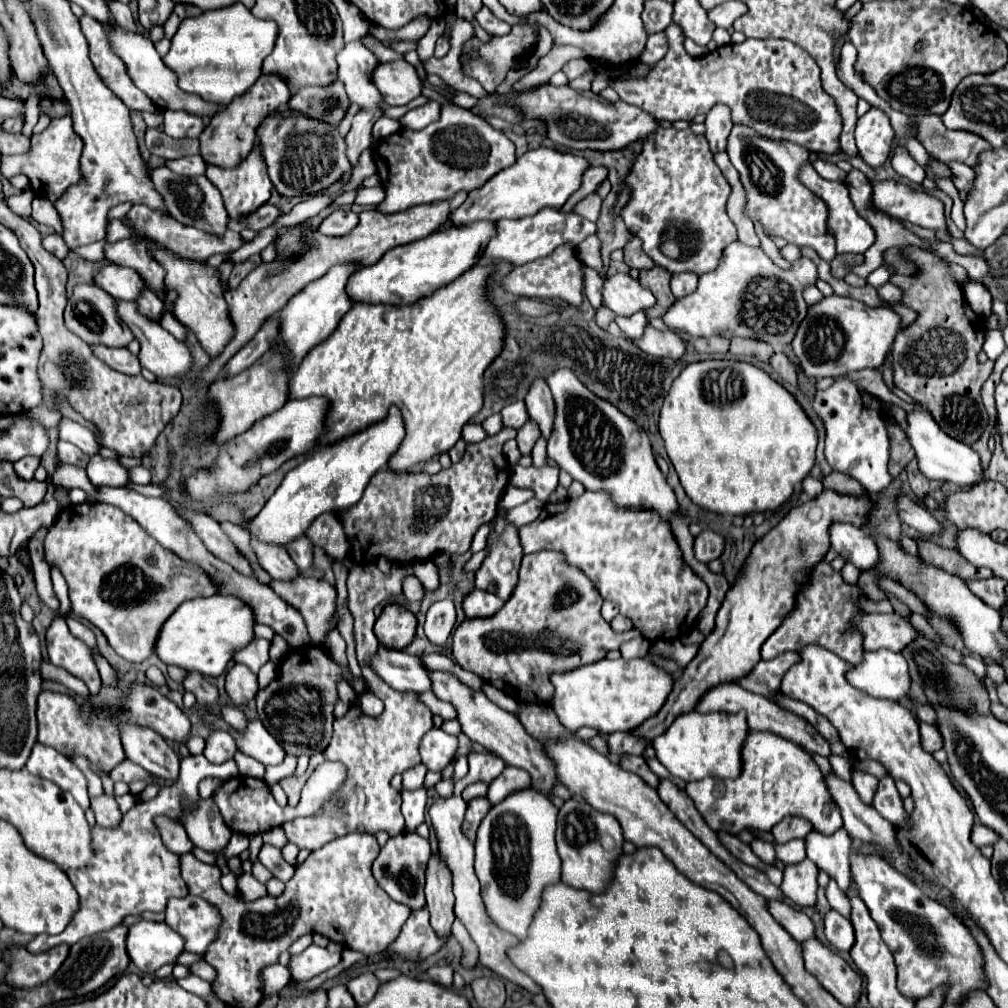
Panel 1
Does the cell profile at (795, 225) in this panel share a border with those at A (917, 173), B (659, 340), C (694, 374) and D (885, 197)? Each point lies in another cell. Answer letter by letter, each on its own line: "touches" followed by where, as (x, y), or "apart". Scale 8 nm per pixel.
A: apart
B: apart
C: apart
D: apart

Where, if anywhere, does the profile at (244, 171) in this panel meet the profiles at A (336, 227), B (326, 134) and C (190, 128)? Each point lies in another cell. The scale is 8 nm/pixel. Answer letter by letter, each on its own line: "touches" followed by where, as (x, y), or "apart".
A: apart
B: touches (265, 165)
C: apart

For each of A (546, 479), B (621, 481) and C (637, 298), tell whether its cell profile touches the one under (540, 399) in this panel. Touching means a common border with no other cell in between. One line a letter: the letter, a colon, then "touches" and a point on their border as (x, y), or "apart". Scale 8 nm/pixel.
A: apart
B: touches (554, 406)
C: apart

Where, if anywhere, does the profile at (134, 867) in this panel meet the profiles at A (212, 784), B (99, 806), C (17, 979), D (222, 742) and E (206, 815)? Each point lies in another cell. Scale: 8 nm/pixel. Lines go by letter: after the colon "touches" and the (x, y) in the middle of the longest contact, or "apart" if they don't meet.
A: touches (203, 779)
B: touches (112, 827)
C: touches (46, 949)
D: touches (213, 762)
E: touches (190, 813)

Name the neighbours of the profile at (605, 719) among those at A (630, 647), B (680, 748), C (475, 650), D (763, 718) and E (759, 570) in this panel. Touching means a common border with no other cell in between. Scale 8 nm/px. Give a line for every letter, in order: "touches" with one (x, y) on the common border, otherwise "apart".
A: touches (633, 658)
B: apart
C: touches (568, 671)
D: apart
E: touches (660, 709)

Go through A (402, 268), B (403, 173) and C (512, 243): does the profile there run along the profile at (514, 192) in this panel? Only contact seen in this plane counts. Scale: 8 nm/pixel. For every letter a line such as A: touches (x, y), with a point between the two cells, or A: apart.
A: touches (471, 222)
B: touches (493, 175)
C: touches (528, 215)

